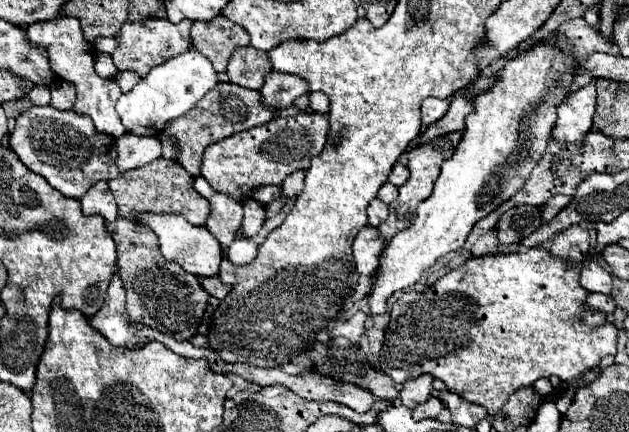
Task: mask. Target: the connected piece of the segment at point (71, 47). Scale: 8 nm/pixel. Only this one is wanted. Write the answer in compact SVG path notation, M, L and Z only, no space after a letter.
M57 16L53 20L45 20L45 22L37 22L33 26L27 28L27 36L29 42L33 46L41 46L49 52L49 62L51 62L51 70L57 72L55 76L59 80L69 80L75 84L77 88L77 102L75 102L75 112L77 114L85 114L89 118L93 118L93 124L99 132L109 134L113 138L119 138L125 134L125 128L115 112L115 102L121 96L121 88L117 86L117 82L113 78L101 78L97 76L95 68L93 68L93 46L83 38L79 20L73 16Z

